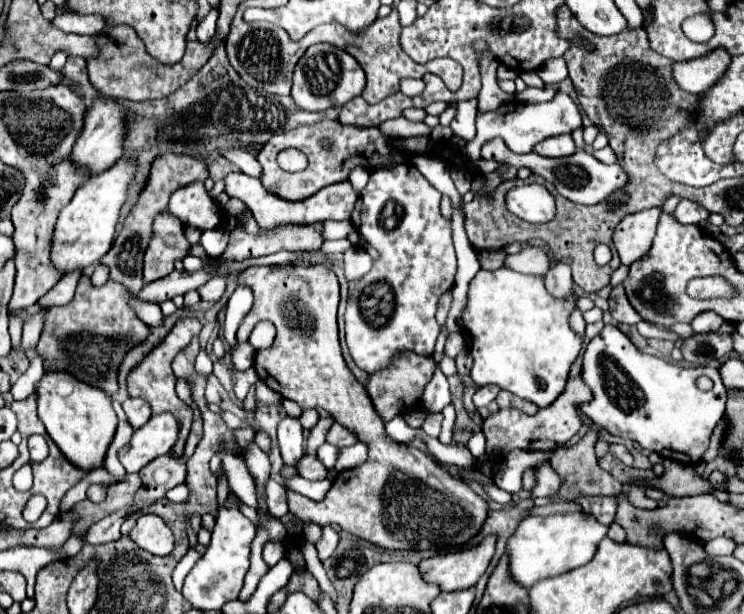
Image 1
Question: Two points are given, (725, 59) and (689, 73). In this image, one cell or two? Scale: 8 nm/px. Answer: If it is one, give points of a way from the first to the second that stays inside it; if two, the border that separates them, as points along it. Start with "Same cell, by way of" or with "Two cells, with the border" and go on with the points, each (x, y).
Same cell, by way of (708, 77)

